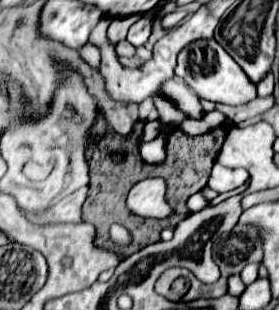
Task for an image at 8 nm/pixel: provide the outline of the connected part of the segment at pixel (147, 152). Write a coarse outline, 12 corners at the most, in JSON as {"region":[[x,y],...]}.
{"region":[[162,127],[151,142],[142,142],[139,152],[144,162],[162,164],[165,161],[167,134],[173,129]]}

